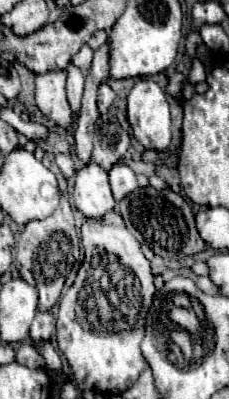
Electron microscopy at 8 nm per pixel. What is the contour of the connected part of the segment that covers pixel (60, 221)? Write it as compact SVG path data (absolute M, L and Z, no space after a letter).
M47 152L41 162L57 176L59 190L61 190L61 204L49 218L31 220L31 222L25 224L25 230L23 230L23 234L17 242L17 270L27 284L37 288L37 292L39 292L39 312L49 312L61 296L65 276L71 270L71 262L75 262L79 258L79 236L75 232L75 220L73 220L71 206L69 206L67 182L61 176L61 172L55 164L55 156Z

